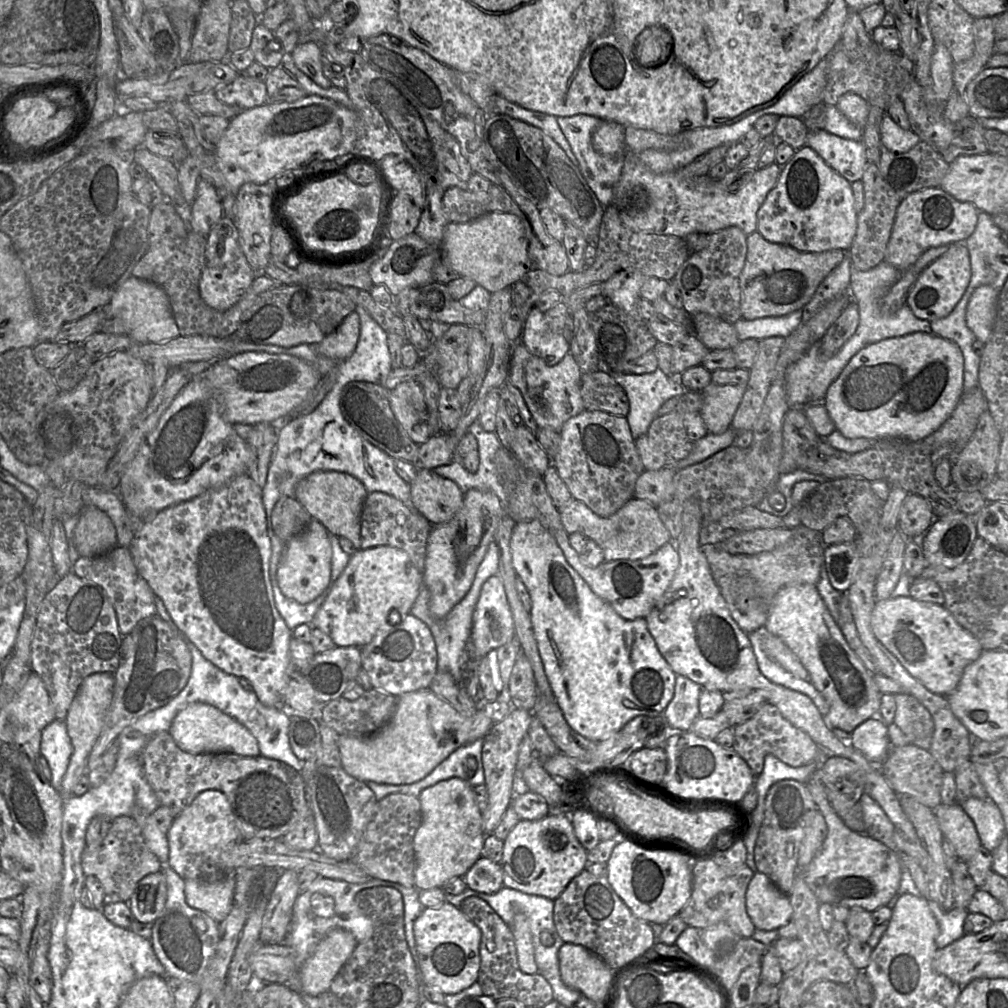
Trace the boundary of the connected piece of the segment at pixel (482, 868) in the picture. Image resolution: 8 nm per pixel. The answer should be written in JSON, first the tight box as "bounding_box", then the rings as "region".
{"bounding_box":[463,856,504,894],"region":[[[483,856],[466,872],[463,879],[468,888],[486,894],[494,894],[504,886],[500,864]]]}

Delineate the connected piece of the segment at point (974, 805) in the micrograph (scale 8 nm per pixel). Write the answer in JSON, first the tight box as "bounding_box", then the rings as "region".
{"bounding_box":[959,797,1006,852],"region":[[[970,797],[959,804],[973,821],[981,845],[992,852],[1001,843],[1006,828],[997,805],[986,798]]]}

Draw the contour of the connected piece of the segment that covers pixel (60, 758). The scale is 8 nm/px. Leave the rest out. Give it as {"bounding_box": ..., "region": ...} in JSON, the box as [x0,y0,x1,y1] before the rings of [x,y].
{"bounding_box":[41,719,73,794],"region":[[[54,719],[42,731],[41,754],[51,769],[51,785],[59,794],[72,753],[73,747],[65,720]]]}

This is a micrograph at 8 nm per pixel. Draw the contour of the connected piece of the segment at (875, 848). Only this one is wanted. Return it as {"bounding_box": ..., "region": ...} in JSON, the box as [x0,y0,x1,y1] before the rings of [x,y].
{"bounding_box":[804,778,903,912],"region":[[[810,778],[805,787],[827,825],[827,836],[822,847],[804,872],[804,880],[819,903],[849,909],[860,907],[869,912],[886,906],[900,885],[903,868],[901,855],[866,833],[850,830],[833,810],[822,787],[813,779]]]}

